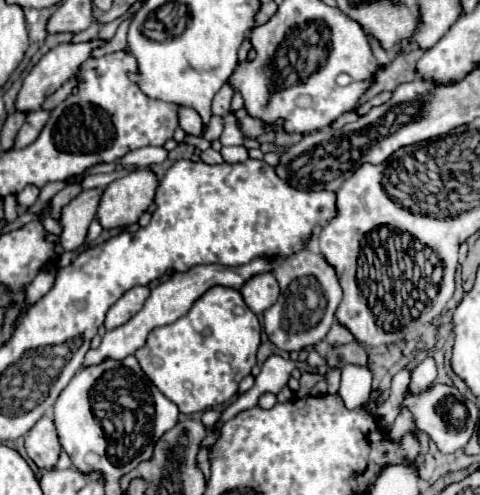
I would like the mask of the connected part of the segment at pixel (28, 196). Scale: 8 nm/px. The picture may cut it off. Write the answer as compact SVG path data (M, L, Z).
M27 185L23 191L17 193L17 211L23 215L27 213L27 209L37 201L39 197L39 189L35 185Z

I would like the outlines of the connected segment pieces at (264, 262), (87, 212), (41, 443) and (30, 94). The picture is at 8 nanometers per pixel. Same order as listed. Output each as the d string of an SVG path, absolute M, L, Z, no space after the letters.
M259 257L259 259L253 259L249 265L241 265L241 267L223 267L223 265L197 265L193 269L189 269L187 273L175 273L169 281L165 283L159 283L155 289L151 289L151 295L147 297L143 309L133 317L129 319L125 325L121 327L115 327L111 331L107 331L103 335L103 341L97 349L89 349L89 353L85 355L85 363L83 367L89 367L89 365L99 365L101 361L107 361L107 359L115 359L115 361L123 361L125 357L133 355L137 349L141 349L141 345L145 345L147 341L147 335L155 329L155 327L161 327L161 325L169 325L173 321L177 321L179 317L183 317L191 305L207 291L211 289L213 285L223 285L223 287L233 287L233 289L239 289L247 279L251 279L253 275L257 273L263 273L263 271L273 271L275 269L275 263L271 263L267 257Z
M87 189L81 195L77 195L65 209L61 209L61 217L57 219L61 225L61 245L65 251L75 251L87 235L89 223L95 217L97 205L99 205L101 189Z
M43 415L27 435L25 435L27 455L35 461L37 467L53 469L59 459L59 453L61 453L61 443L59 443L51 417Z
M87 41L87 43L63 43L63 45L57 45L55 49L51 49L49 53L45 53L39 63L31 69L31 73L23 79L23 87L17 95L17 101L15 101L15 109L21 111L21 113L29 113L29 111L39 111L45 97L49 97L53 91L57 91L79 67L83 61L89 59L91 55L91 49L97 47L97 45L103 45L103 41Z

